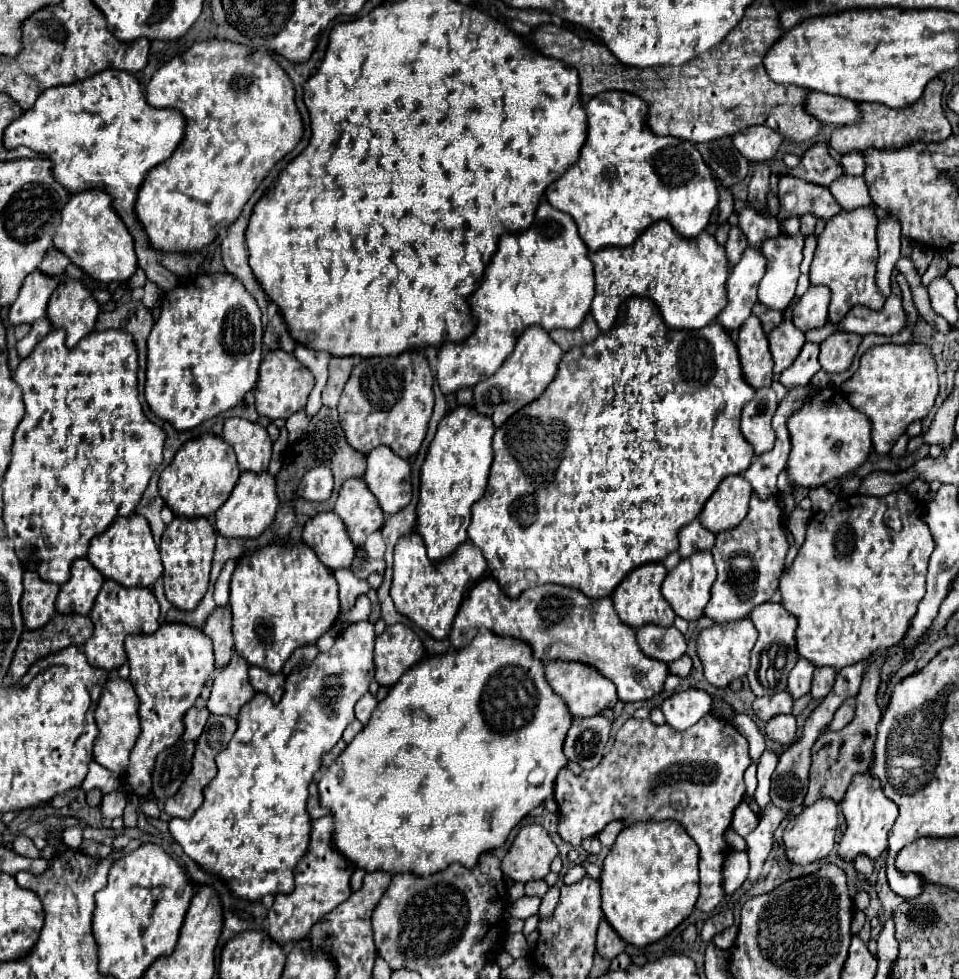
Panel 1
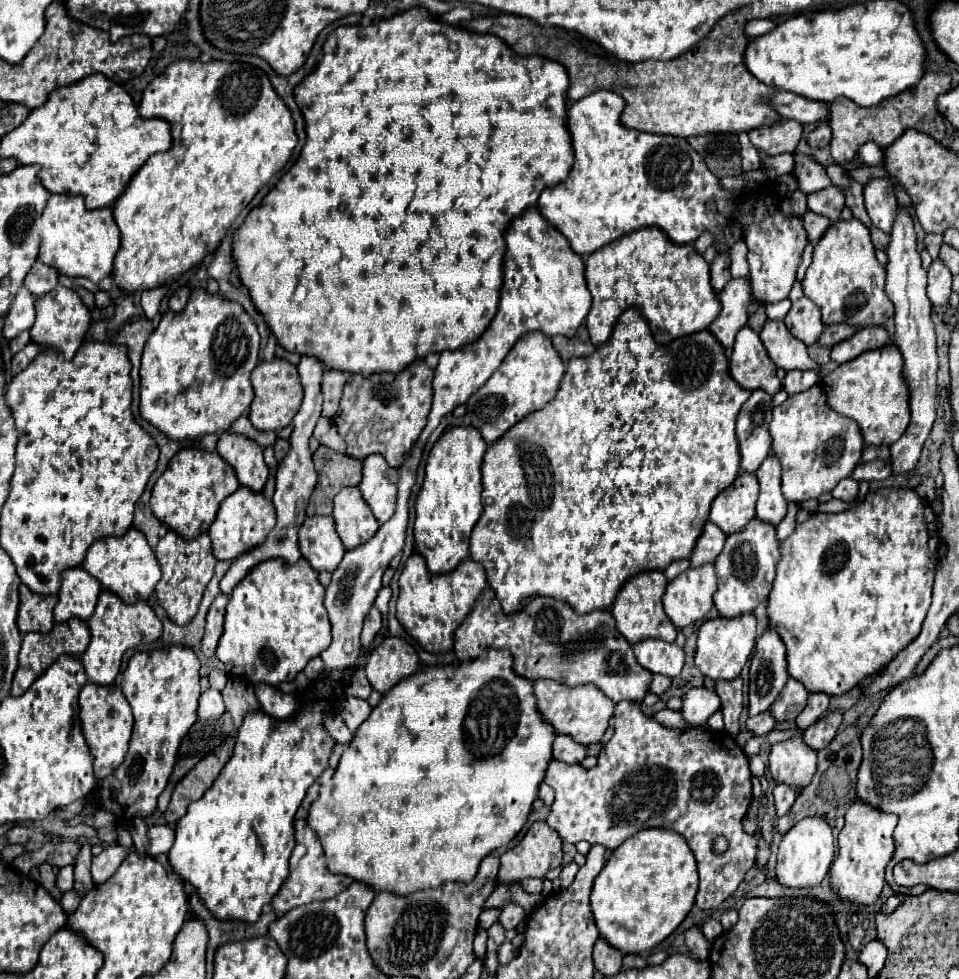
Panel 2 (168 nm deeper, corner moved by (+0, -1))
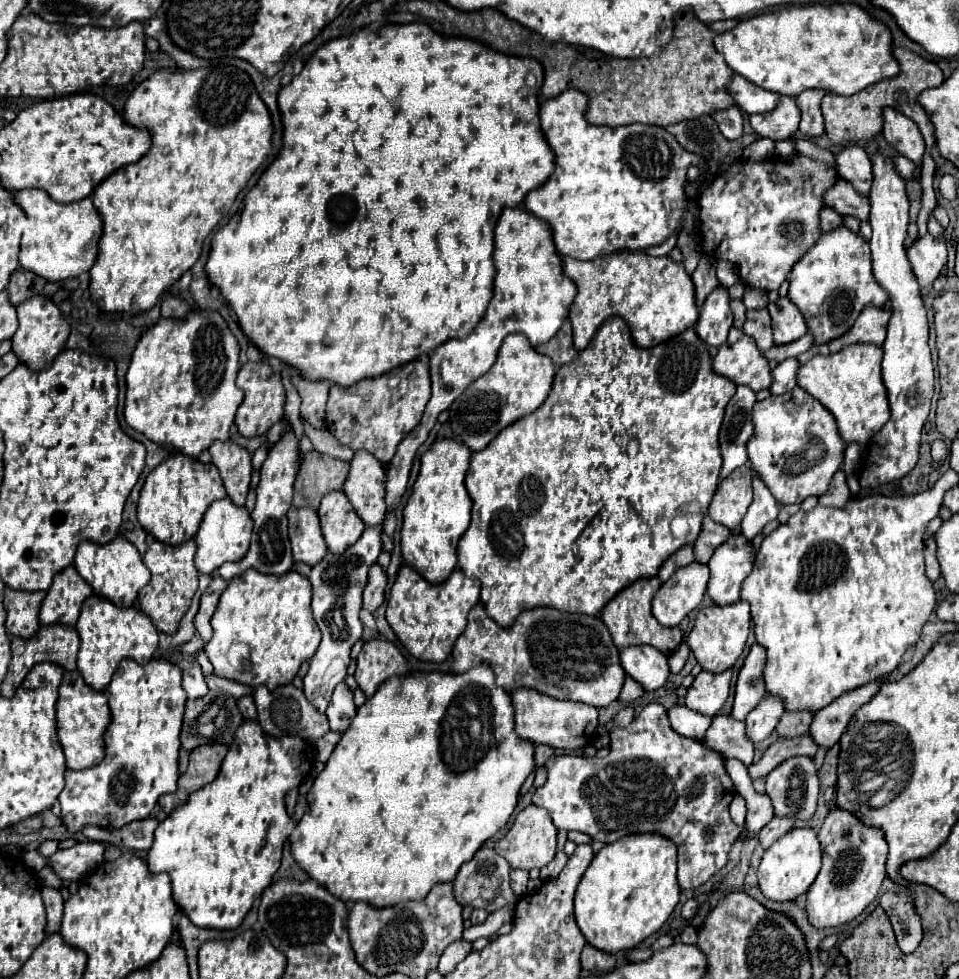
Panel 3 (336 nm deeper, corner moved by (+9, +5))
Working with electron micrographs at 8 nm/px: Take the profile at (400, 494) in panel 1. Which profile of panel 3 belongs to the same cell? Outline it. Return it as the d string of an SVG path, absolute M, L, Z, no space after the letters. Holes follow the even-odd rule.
M357 451L351 459L343 493L365 525L381 523L385 517L385 465L371 453Z

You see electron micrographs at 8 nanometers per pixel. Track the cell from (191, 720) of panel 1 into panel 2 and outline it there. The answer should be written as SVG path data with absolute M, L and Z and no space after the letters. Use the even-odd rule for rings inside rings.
M208 687L200 695L200 705L198 705L198 719L218 719L224 713L224 701L220 691L214 687Z

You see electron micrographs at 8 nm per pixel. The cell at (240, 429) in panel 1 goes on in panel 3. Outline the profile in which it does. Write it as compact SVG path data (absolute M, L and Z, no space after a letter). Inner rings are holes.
M213 441L209 447L211 463L219 469L227 489L227 497L235 505L245 505L245 497L251 483L251 453L241 445L229 441Z

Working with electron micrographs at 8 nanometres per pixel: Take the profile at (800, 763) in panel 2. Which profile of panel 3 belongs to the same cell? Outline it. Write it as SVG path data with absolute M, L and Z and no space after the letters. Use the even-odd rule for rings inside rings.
M795 755L785 759L765 777L765 781L767 781L767 795L771 797L775 807L775 815L809 819L815 813L817 795L819 795L819 779L817 779L817 769L811 757Z

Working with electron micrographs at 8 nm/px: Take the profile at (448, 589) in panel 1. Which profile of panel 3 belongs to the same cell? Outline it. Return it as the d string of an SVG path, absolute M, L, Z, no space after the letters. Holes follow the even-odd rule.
M403 565L389 593L387 621L413 657L437 663L445 661L451 653L453 641L467 625L469 609L479 601L479 589L481 583L473 577L467 577L459 567L443 583L433 585L425 581L417 569Z

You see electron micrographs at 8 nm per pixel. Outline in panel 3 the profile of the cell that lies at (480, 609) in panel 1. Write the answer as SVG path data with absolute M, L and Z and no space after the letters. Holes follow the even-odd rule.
M477 603L467 617L467 627L457 637L453 651L453 667L455 673L465 673L471 667L485 663L491 663L495 675L497 675L497 685L501 685L507 691L519 689L519 687L531 687L537 689L545 695L559 697L559 699L573 699L573 701L583 701L593 707L605 707L613 701L617 701L623 683L625 683L625 671L621 671L619 663L619 649L611 641L611 635L605 627L605 623L589 617L589 615L579 615L579 613L563 613L551 607L535 607L531 611L523 611L515 625L511 627L501 627L497 625L489 615L483 603Z

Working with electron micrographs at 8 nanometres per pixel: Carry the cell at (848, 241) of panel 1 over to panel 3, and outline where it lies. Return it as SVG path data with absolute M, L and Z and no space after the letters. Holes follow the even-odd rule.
M845 225L821 235L821 239L793 267L789 283L789 297L805 315L817 345L829 343L837 333L845 335L853 325L853 317L857 317L865 305L883 307L889 299L877 281L873 281L871 249L867 241Z

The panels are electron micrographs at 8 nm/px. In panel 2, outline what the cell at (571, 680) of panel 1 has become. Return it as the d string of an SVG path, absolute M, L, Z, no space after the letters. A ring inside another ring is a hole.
M538 679L534 681L534 697L542 719L550 723L558 735L570 735L580 745L600 743L614 713L614 703L592 685L568 687L550 679Z

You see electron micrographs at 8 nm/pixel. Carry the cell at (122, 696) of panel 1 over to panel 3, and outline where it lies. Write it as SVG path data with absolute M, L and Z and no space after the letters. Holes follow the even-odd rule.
M65 671L57 699L57 727L69 769L93 767L105 759L105 731L109 729L109 721L111 709L107 695L103 691L89 689L79 671Z

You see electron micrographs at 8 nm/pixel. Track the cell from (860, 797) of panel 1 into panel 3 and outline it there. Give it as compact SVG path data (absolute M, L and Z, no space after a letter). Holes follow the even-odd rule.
M835 807L819 831L819 843L823 847L823 867L807 891L807 913L815 927L825 929L851 921L877 897L885 879L887 841L881 829L869 827L851 811Z

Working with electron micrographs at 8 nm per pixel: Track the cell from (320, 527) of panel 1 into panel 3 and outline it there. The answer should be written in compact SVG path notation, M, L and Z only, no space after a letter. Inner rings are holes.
M291 507L287 517L289 517L289 541L293 549L293 559L297 563L317 565L317 561L321 561L327 553L317 511Z

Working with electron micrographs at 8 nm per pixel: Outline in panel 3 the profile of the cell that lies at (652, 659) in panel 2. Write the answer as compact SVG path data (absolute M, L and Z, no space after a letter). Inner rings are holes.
M649 645L621 649L621 667L629 677L639 681L645 691L663 687L669 677L669 657Z

